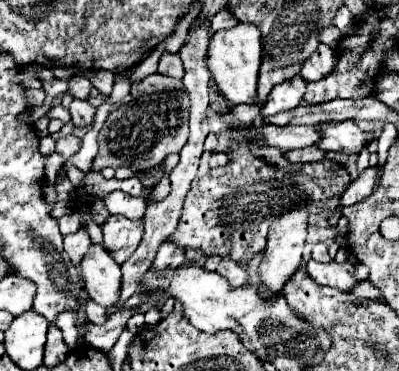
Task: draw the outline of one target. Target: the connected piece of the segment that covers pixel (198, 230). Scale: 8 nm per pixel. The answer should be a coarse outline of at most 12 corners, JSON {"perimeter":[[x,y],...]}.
{"perimeter":[[234,155],[192,183],[168,241],[250,261],[276,215],[350,183],[328,159]]}

